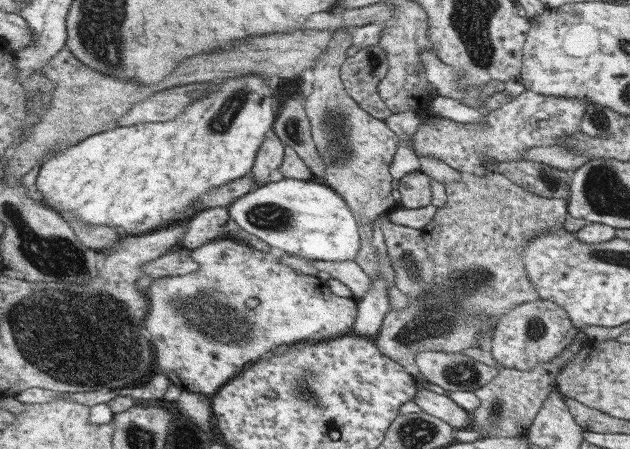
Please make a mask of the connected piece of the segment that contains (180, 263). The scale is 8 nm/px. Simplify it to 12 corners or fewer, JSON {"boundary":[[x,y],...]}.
{"boundary":[[183,245],[143,265],[143,275],[195,275],[201,265]]}

